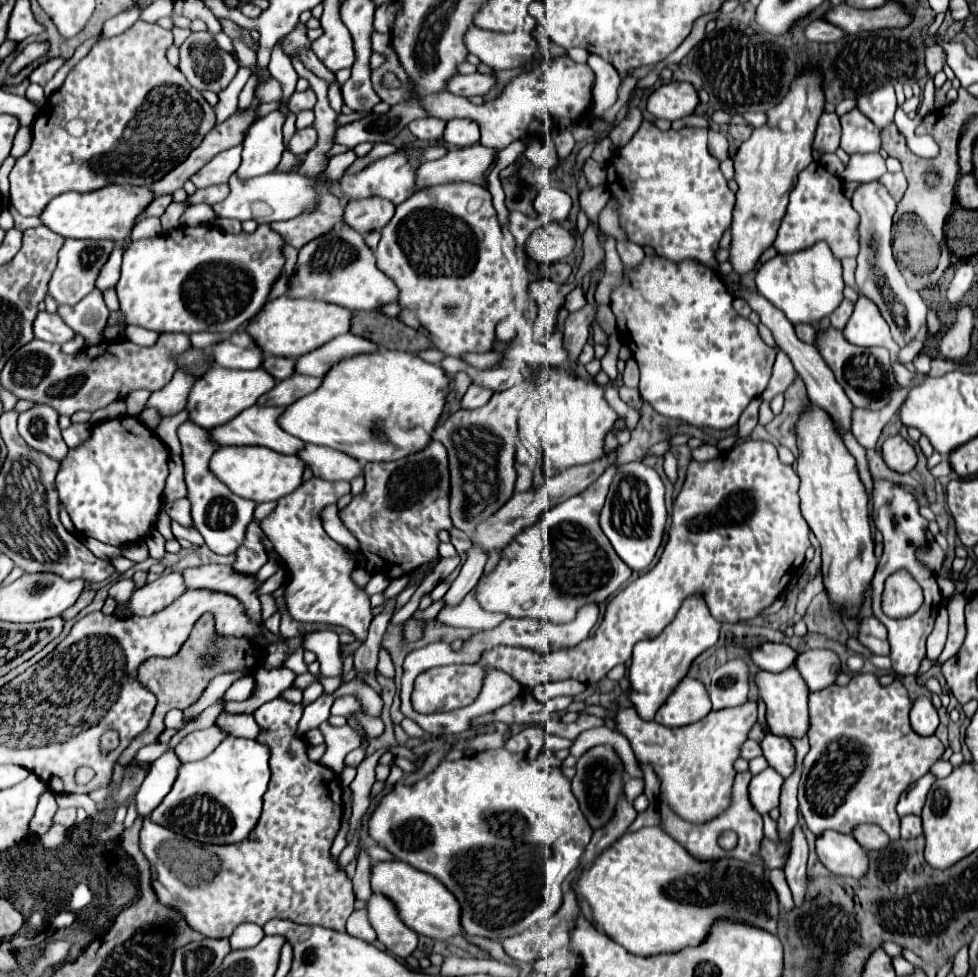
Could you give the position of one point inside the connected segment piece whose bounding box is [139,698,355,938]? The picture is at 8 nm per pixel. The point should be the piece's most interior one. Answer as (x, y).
(283, 870)

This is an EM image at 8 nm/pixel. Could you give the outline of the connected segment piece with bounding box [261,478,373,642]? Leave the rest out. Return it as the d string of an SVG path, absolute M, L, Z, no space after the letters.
M311 478L303 482L295 492L283 496L273 514L267 516L261 526L273 548L285 560L285 568L289 572L289 586L285 586L289 614L299 622L345 626L353 632L357 642L363 642L373 618L369 596L351 580L355 562L349 558L347 548L335 544L335 540L323 532L319 516L321 508L337 502L337 498L349 490L349 482L325 482Z

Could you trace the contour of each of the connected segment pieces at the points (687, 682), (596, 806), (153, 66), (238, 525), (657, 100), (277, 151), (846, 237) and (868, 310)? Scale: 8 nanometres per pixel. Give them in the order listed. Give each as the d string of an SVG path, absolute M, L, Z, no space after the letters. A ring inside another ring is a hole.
M685 678L655 714L655 722L663 726L687 726L703 720L711 712L705 686L695 678Z
M597 746L579 758L575 768L577 768L577 774L573 778L573 794L591 828L601 828L611 820L617 806L617 798L623 790L623 784L625 784L623 764L615 754L615 750L605 750L603 746Z
M135 22L127 32L115 36L115 38L109 38L109 40L101 40L97 42L89 54L85 58L81 58L67 74L63 86L53 92L47 102L39 108L39 116L35 118L35 124L31 128L33 132L33 144L29 148L27 154L23 154L15 168L11 170L9 174L9 182L11 182L11 204L15 206L15 210L21 214L21 216L39 216L39 212L43 212L43 208L49 204L51 198L63 194L63 192L69 192L69 190L75 190L75 192L93 192L93 190L99 190L103 186L109 186L109 184L131 184L131 186L147 186L151 184L151 180L159 180L159 176L165 176L171 168L175 168L175 164L181 164L199 144L201 140L205 138L205 134L215 126L215 110L207 104L207 100L201 96L199 90L195 90L187 78L179 72L179 68L175 68L173 64L167 62L165 58L165 52L167 48L173 44L173 36L169 30L157 26L157 24L147 24L147 22ZM69 120L83 120L85 122L85 134L83 136L71 136L65 128L65 124Z
M187 420L185 424L179 426L177 434L179 434L179 440L181 440L181 448L183 448L185 482L187 482L187 488L189 488L193 524L199 528L199 532L205 538L205 544L213 552L231 554L243 544L247 524L253 520L253 510L255 510L257 504L253 500L243 500L243 498L231 494L229 488L219 484L219 480L215 480L215 476L211 476L211 472L207 472L207 460L217 450L217 446L209 440L207 430L203 430L195 424L189 424L189 420Z
M669 82L657 88L647 102L647 110L665 120L679 120L693 114L699 104L699 94L689 82Z
M273 110L261 116L247 132L243 140L243 162L237 170L239 178L261 176L275 170L283 154L283 122L281 110Z
M813 162L799 174L799 184L791 192L789 206L783 216L779 234L773 242L773 248L779 254L791 254L805 250L807 246L813 246L819 240L825 240L837 258L857 256L859 252L857 226L859 214L853 210L851 200L845 198L841 180L831 172L823 170L823 164Z
M859 296L859 300L857 300L853 316L849 318L847 326L843 328L843 336L847 342L863 346L863 348L885 346L891 352L899 350L899 346L891 338L887 322L883 320L883 316L875 308L875 304L871 304L871 300L867 300L863 296Z

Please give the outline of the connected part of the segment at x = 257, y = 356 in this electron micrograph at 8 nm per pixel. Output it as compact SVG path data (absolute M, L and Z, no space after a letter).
M233 332L229 338L217 342L211 348L211 356L217 366L239 370L253 370L263 362L263 352L259 352L257 344L245 332Z

